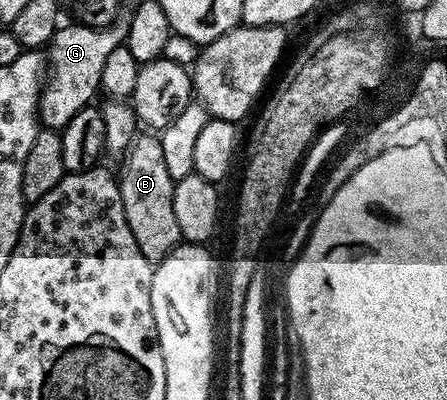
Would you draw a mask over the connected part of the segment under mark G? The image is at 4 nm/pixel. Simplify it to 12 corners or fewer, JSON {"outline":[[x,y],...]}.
{"outline":[[127,25],[60,27],[38,117],[61,130],[100,91],[101,69]]}

